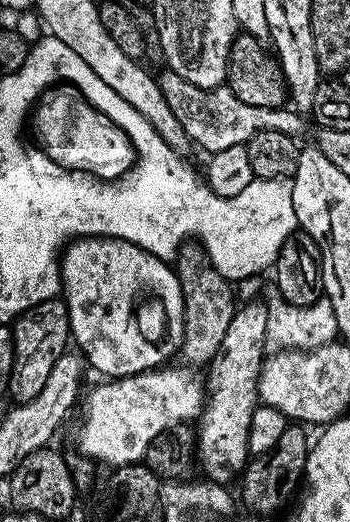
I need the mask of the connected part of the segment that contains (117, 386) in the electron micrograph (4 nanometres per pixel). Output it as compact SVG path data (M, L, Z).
M163 366L157 370L138 370L135 371L132 376L124 376L121 378L110 378L105 382L106 384L98 384L90 393L86 396L86 405L82 408L82 425L78 428L78 448L83 457L89 458L91 461L99 462L103 460L104 463L110 464L109 466L117 466L119 464L137 464L145 457L148 446L153 442L160 433L166 432L170 428L174 428L176 425L183 422L194 422L197 421L202 406L204 403L204 384L201 379L198 380L193 376L191 369L186 366L182 368L170 368L171 366Z

